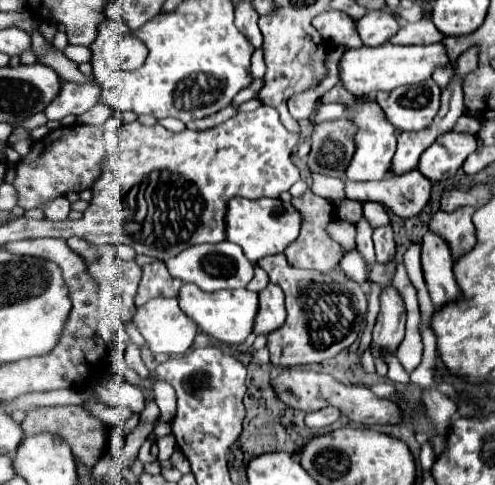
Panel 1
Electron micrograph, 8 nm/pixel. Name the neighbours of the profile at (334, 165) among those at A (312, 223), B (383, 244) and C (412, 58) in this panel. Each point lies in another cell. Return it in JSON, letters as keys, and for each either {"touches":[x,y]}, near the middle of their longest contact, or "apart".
{"A":"apart","B":"apart","C":"apart"}

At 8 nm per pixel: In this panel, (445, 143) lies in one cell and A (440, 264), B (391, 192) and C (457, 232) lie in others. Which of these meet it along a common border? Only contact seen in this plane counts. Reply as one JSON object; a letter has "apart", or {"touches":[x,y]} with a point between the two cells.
{"A":"apart","B":{"touches":[425,176]},"C":"apart"}

